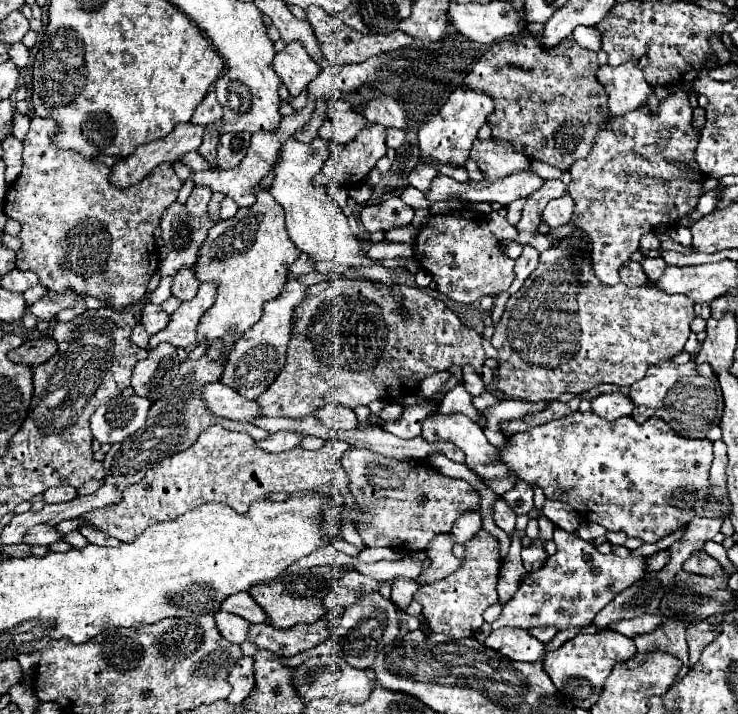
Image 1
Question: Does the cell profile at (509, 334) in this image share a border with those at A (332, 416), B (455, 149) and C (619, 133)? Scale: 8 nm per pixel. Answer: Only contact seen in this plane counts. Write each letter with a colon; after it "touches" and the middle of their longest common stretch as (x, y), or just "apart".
A: apart
B: apart
C: touches (591, 263)

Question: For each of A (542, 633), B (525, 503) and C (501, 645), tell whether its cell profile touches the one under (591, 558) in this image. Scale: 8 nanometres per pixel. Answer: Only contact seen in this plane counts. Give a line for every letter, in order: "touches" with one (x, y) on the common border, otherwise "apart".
A: touches (547, 626)
B: apart
C: touches (511, 627)

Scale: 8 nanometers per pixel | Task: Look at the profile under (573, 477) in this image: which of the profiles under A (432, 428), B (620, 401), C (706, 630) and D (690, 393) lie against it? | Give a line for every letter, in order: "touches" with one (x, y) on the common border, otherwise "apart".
A: touches (504, 462)
B: touches (606, 418)
C: apart
D: touches (665, 424)

